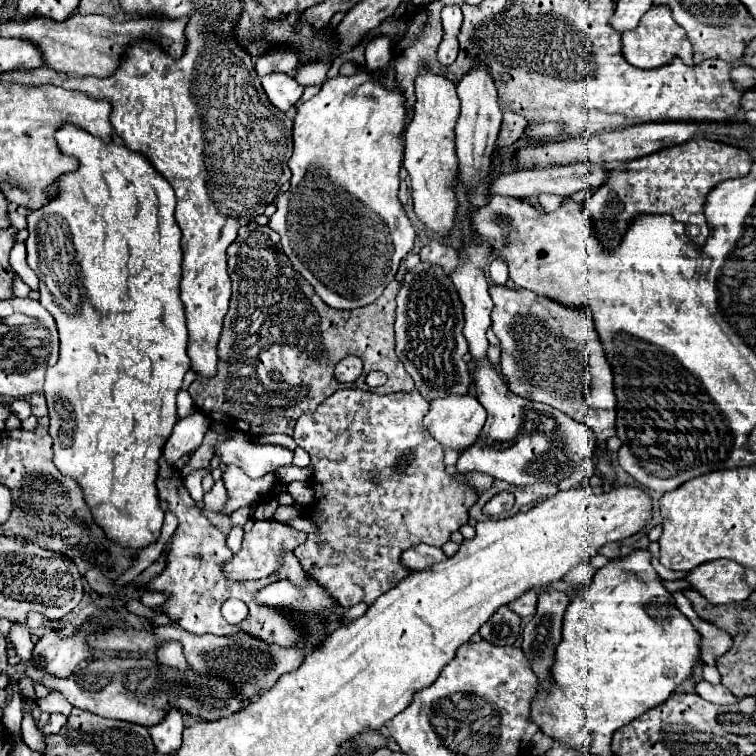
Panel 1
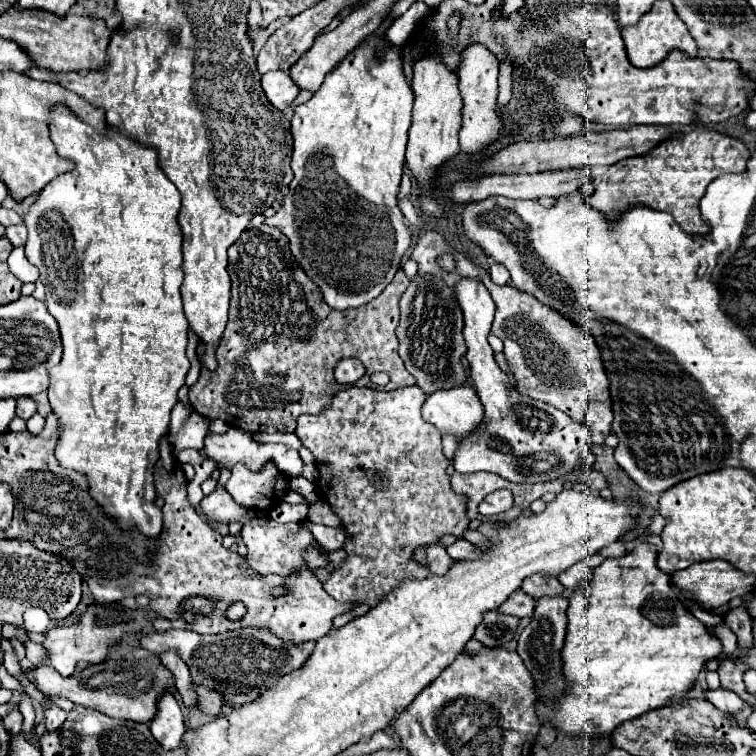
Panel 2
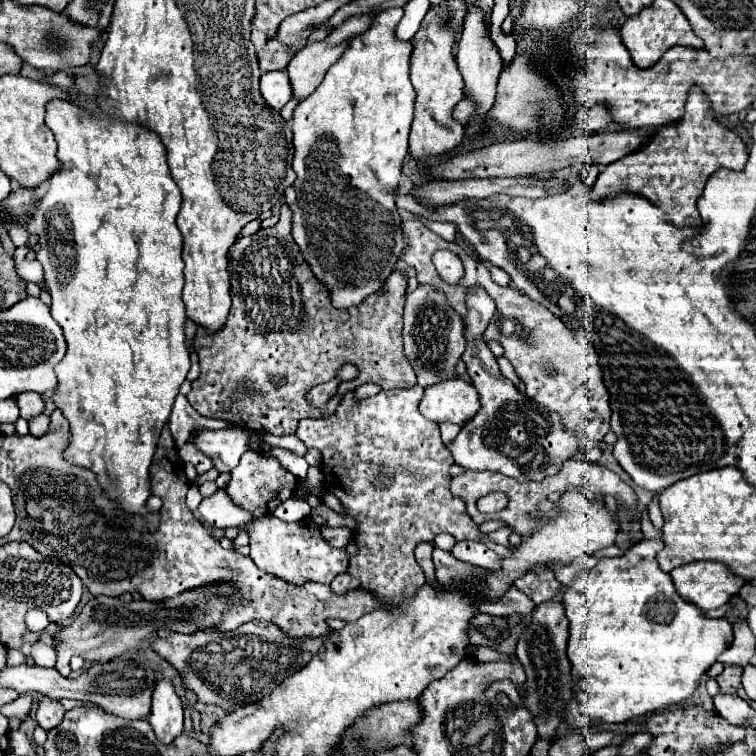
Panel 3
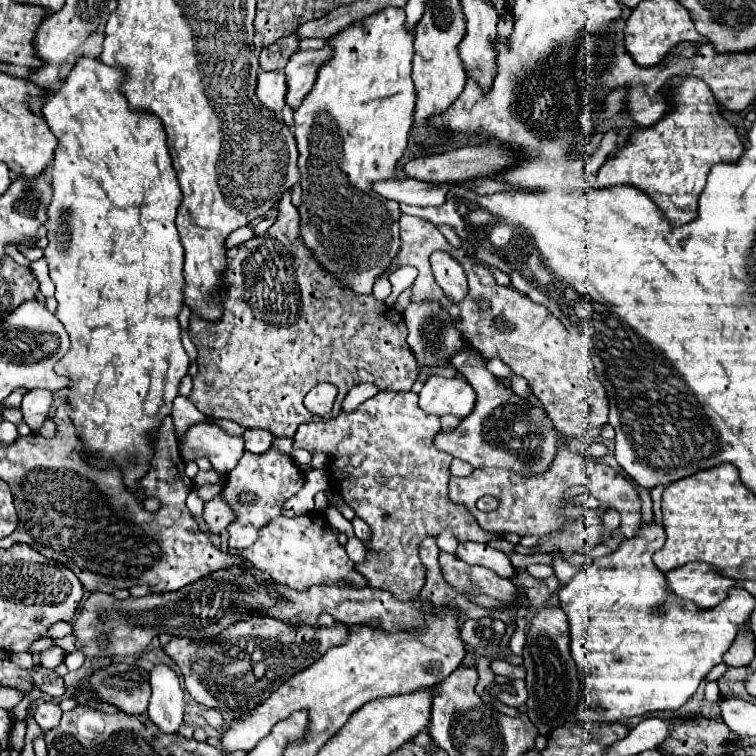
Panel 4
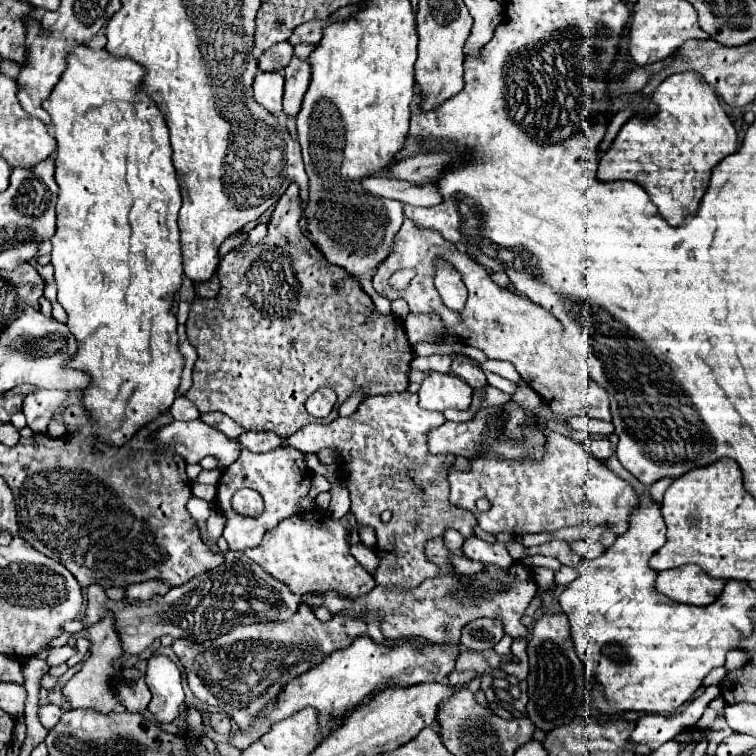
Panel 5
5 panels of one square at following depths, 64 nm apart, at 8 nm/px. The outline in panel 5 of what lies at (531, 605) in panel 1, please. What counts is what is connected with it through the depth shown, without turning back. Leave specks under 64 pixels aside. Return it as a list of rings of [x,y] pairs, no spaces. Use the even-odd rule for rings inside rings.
[[[458,556],[452,560],[452,564],[454,564],[456,572],[460,572],[460,574],[472,574],[472,572],[480,572],[480,570],[482,570],[482,568],[480,568],[480,562],[464,560],[464,558],[458,558]]]

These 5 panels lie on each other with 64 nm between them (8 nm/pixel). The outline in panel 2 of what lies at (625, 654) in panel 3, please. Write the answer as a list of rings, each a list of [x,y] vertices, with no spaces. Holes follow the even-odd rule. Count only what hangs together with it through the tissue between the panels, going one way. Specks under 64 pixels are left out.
[[[644,542],[644,544],[636,546],[632,552],[628,552],[624,558],[606,558],[606,560],[592,572],[592,576],[590,576],[588,580],[584,580],[584,584],[580,584],[580,586],[570,594],[570,598],[568,598],[568,604],[570,604],[570,606],[568,606],[568,610],[566,610],[566,614],[568,614],[568,630],[566,630],[566,644],[564,644],[564,648],[562,648],[562,660],[564,660],[564,676],[568,676],[566,682],[568,682],[568,686],[572,686],[572,688],[568,688],[568,696],[564,696],[556,706],[540,706],[540,704],[536,704],[536,714],[538,714],[538,718],[540,718],[542,722],[548,720],[548,722],[554,724],[554,728],[566,732],[567,735],[576,736],[589,742],[592,741],[592,738],[602,738],[604,734],[612,732],[612,730],[614,730],[616,726],[620,726],[622,722],[632,720],[632,718],[638,718],[638,716],[642,716],[644,712],[662,708],[662,706],[666,706],[666,704],[670,704],[670,702],[682,698],[684,694],[688,694],[688,692],[692,690],[692,686],[694,686],[698,674],[706,668],[706,664],[708,664],[710,660],[714,660],[716,656],[720,656],[722,644],[720,644],[718,636],[714,636],[714,634],[710,632],[710,628],[708,628],[706,624],[702,624],[702,622],[676,598],[676,594],[674,594],[674,590],[672,590],[672,584],[670,584],[670,576],[664,574],[664,572],[656,566],[656,556],[658,556],[658,548],[656,548],[654,544]]]

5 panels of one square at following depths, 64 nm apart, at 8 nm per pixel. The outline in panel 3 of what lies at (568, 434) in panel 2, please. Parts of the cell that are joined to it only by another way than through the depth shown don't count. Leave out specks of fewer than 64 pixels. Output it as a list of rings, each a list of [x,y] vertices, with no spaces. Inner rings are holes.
[[[472,288],[466,304],[466,350],[460,360],[466,365],[466,372],[470,374],[470,380],[478,392],[481,406],[478,414],[462,426],[460,434],[446,448],[454,456],[454,462],[468,470],[504,472],[506,476],[522,482],[544,480],[546,476],[552,476],[556,468],[560,468],[562,462],[576,452],[578,444],[584,444],[584,438],[578,440],[578,436],[566,432],[560,424],[558,414],[548,412],[536,400],[526,398],[520,390],[514,388],[508,378],[500,374],[496,358],[480,338],[496,310],[494,300],[482,288]]]

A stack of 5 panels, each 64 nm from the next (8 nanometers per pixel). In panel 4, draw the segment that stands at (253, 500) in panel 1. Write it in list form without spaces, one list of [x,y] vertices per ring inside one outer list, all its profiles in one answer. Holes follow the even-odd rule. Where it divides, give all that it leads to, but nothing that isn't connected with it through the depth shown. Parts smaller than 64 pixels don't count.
[[[270,448],[264,454],[252,454],[252,452],[244,452],[244,456],[240,458],[240,462],[236,464],[236,468],[232,468],[226,478],[224,478],[224,486],[222,486],[222,498],[230,504],[232,512],[236,514],[236,520],[228,526],[228,546],[230,550],[242,550],[248,548],[256,542],[256,536],[260,534],[260,528],[264,528],[264,524],[272,522],[276,516],[282,514],[284,502],[290,500],[292,496],[296,496],[302,486],[306,482],[306,476],[296,468],[294,458],[286,452],[280,452],[278,448]],[[250,490],[256,494],[256,504],[254,506],[242,506],[238,504],[238,494]]]

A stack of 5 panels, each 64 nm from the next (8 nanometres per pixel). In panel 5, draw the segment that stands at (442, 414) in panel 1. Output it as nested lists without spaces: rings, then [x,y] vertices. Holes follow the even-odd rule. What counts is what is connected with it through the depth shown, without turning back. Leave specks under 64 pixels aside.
[[[428,372],[428,376],[420,384],[418,396],[420,406],[426,410],[440,410],[440,412],[446,408],[468,410],[472,402],[472,388],[454,374]]]

